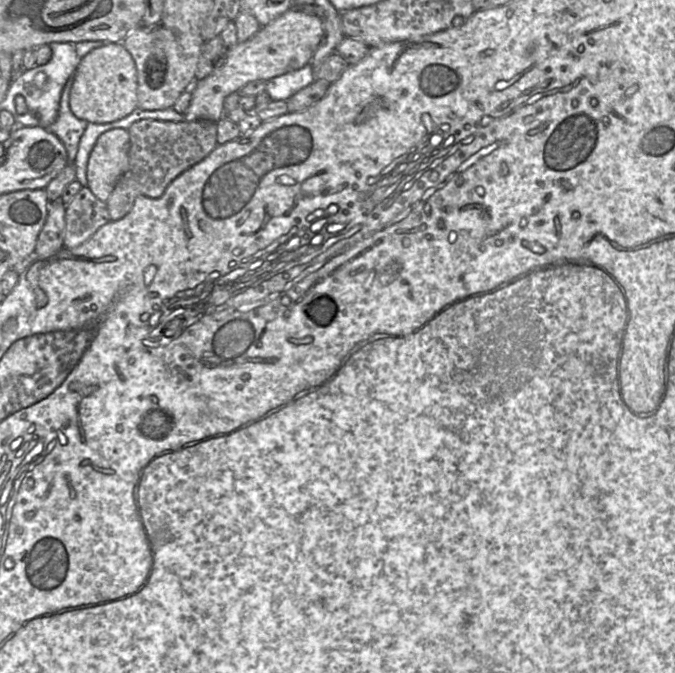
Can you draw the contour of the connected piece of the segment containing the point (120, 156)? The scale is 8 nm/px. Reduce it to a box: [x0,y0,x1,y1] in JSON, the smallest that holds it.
[87,129,130,202]

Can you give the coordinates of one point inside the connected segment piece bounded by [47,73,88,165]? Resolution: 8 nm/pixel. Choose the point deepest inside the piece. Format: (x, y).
(67, 127)

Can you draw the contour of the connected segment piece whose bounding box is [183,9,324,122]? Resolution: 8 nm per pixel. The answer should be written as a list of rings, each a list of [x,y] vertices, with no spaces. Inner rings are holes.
[[[291,9],[276,18],[245,42],[227,48],[224,64],[207,77],[196,80],[190,90],[192,99],[184,115],[185,121],[205,120],[218,122],[223,119],[225,98],[238,92],[247,83],[270,79],[301,69],[310,63],[324,35],[322,19],[297,9]]]

